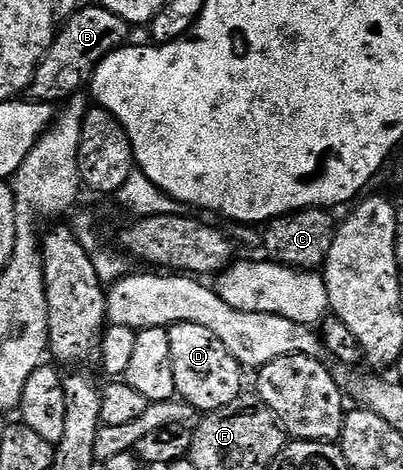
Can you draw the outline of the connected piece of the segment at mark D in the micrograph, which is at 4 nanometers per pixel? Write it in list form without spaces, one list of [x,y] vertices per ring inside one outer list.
[[[181,322],[172,324],[167,333],[169,350],[173,350],[173,382],[178,399],[191,405],[196,413],[206,414],[221,410],[221,406],[229,406],[229,402],[244,395],[245,369],[233,354],[229,354],[225,342],[221,342],[213,330],[197,326],[197,322]]]

